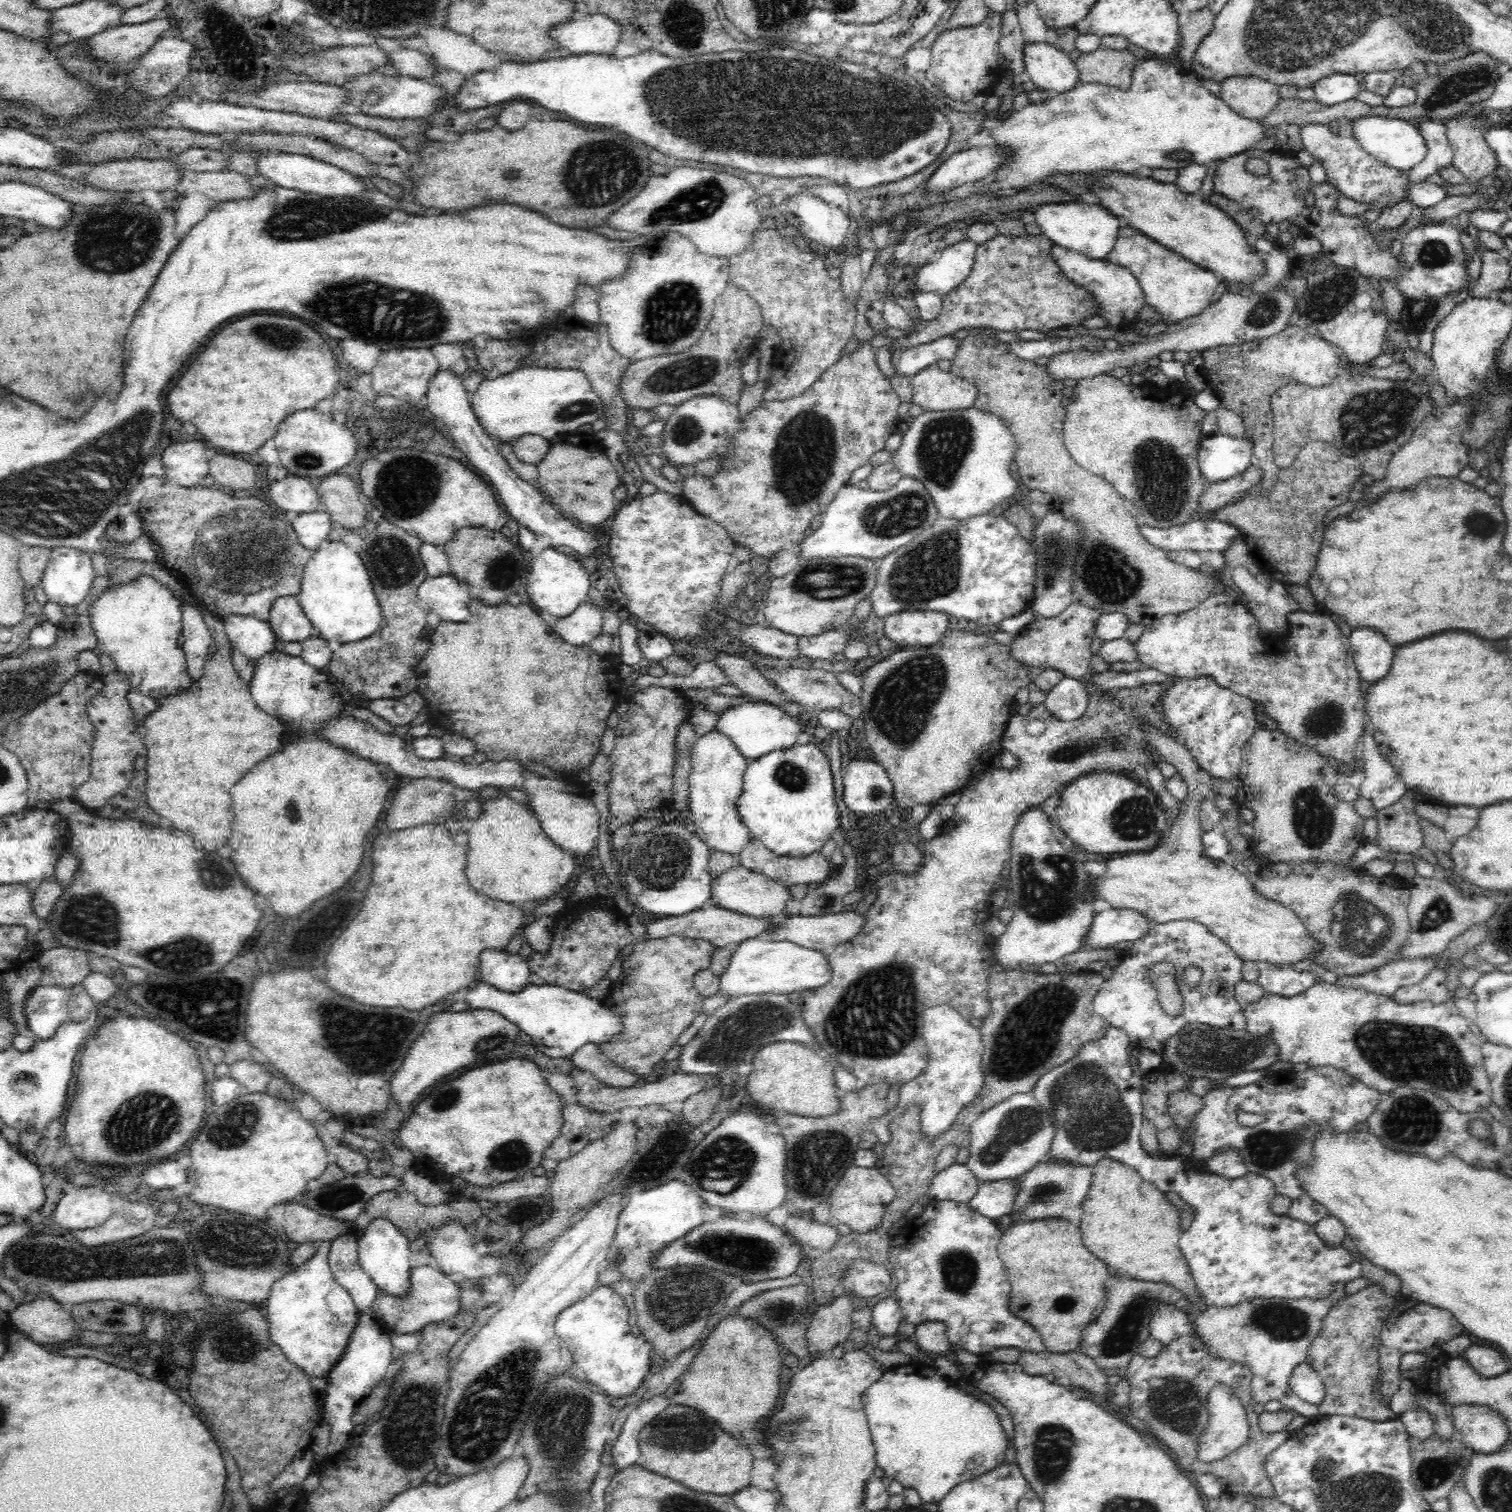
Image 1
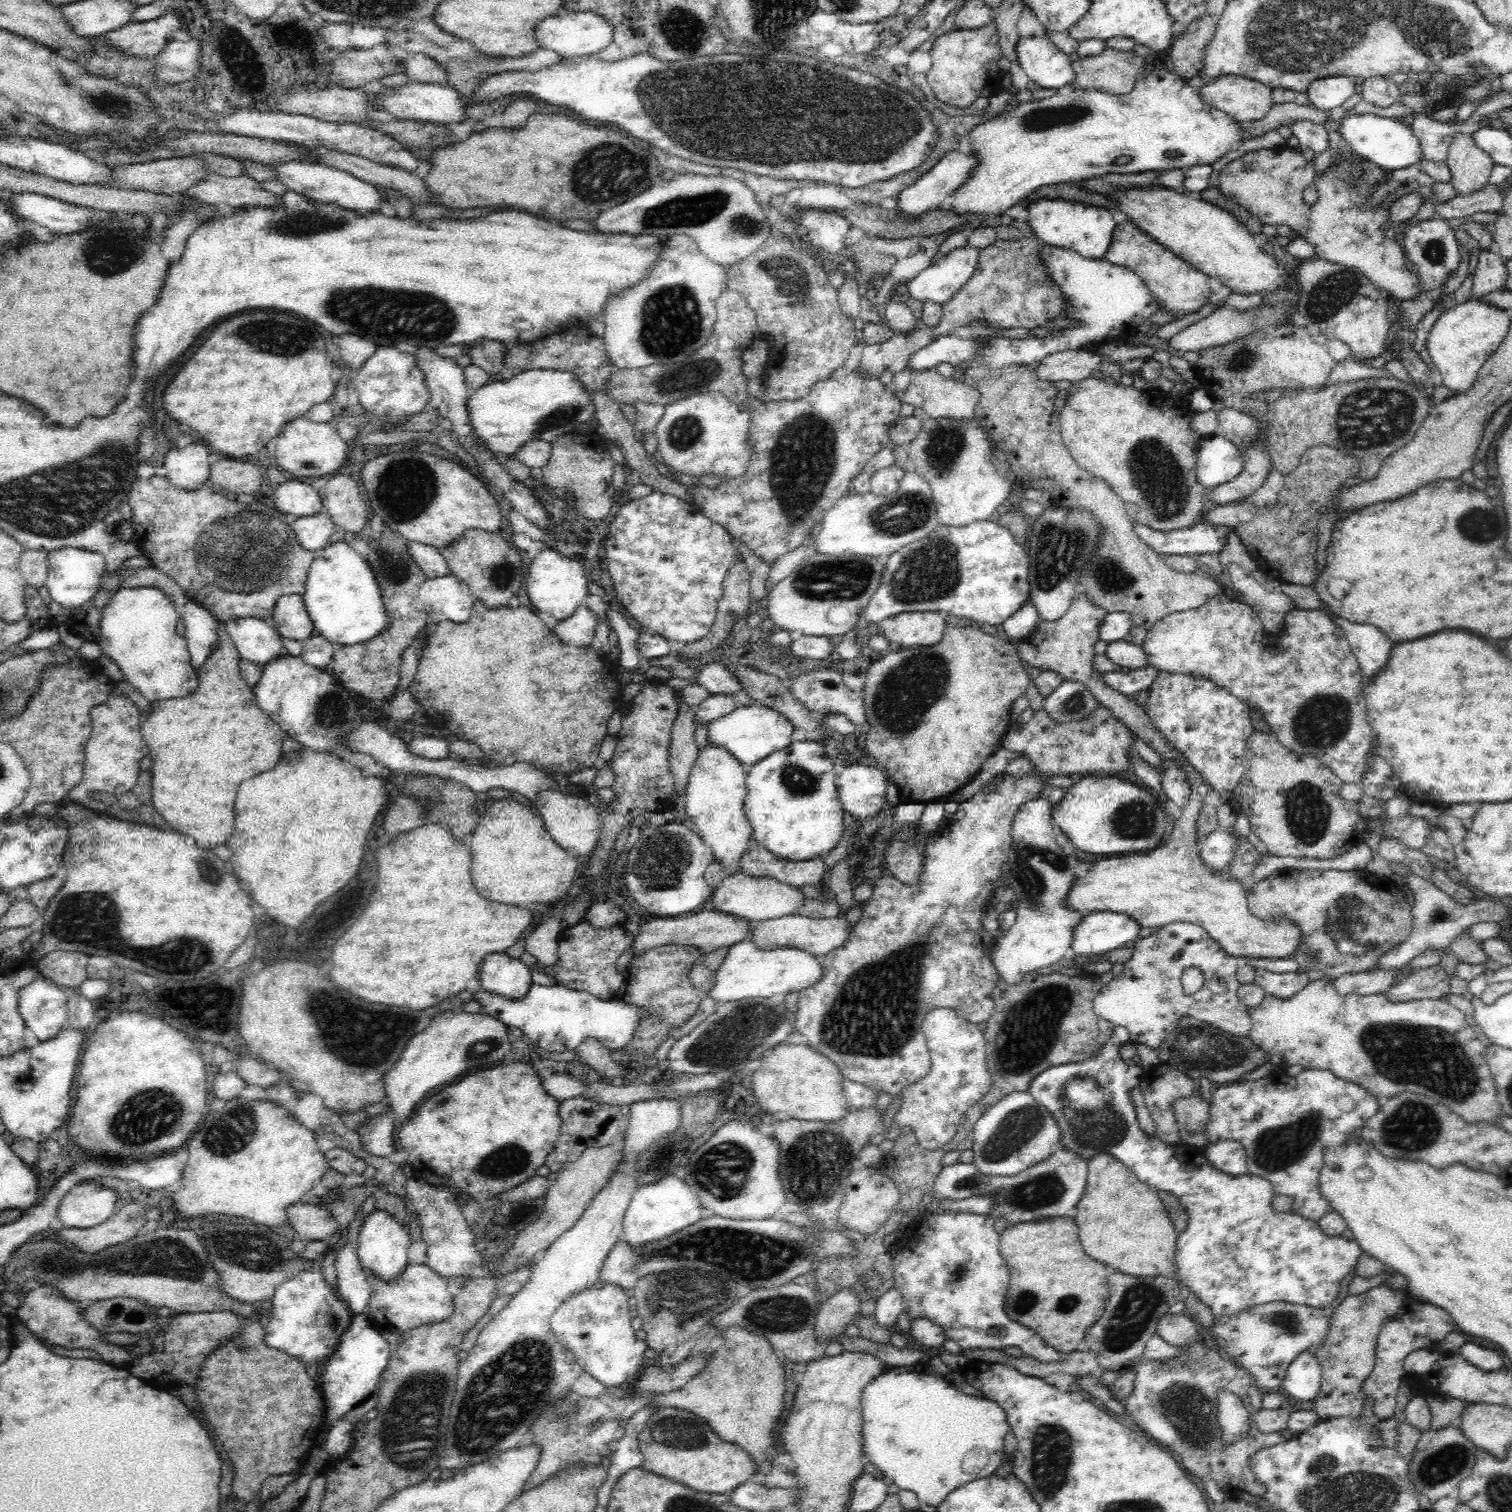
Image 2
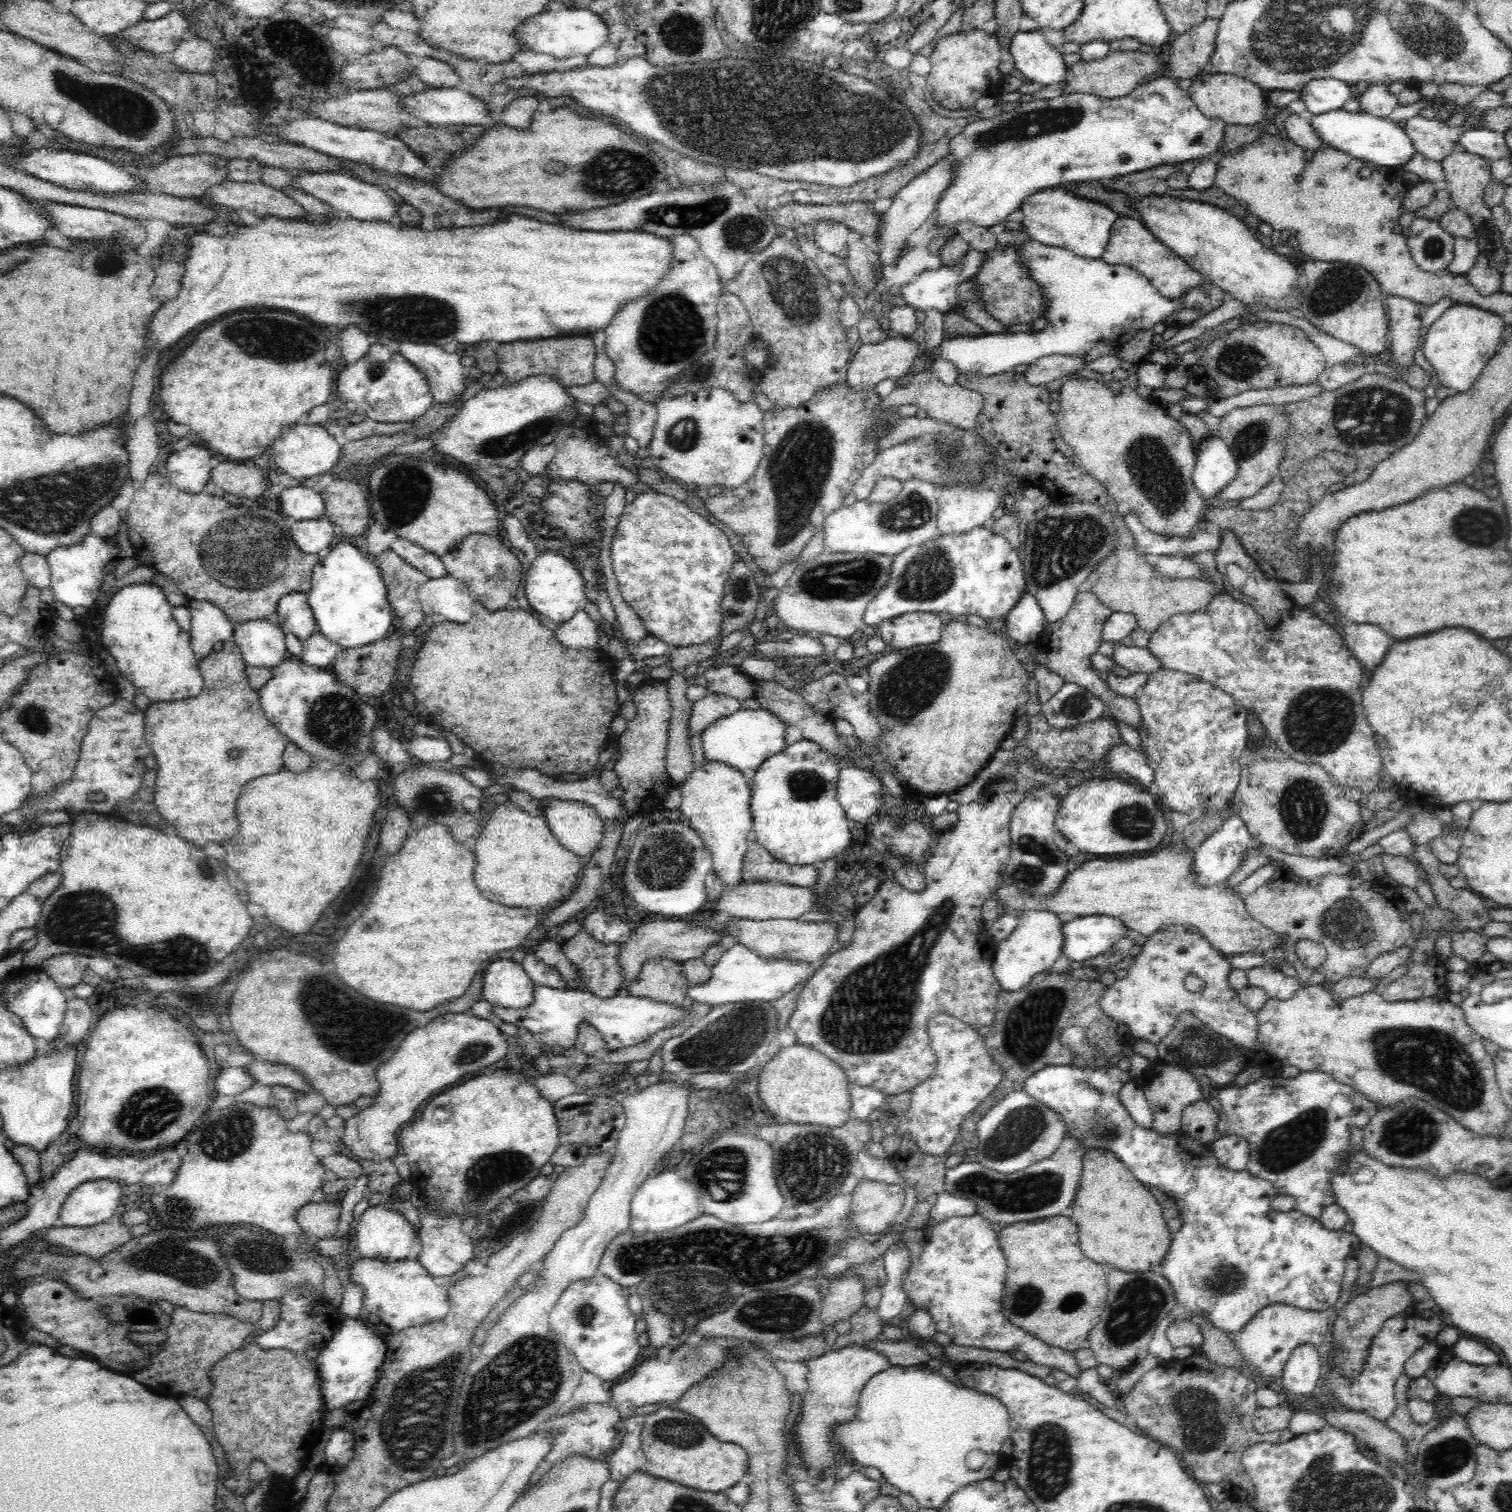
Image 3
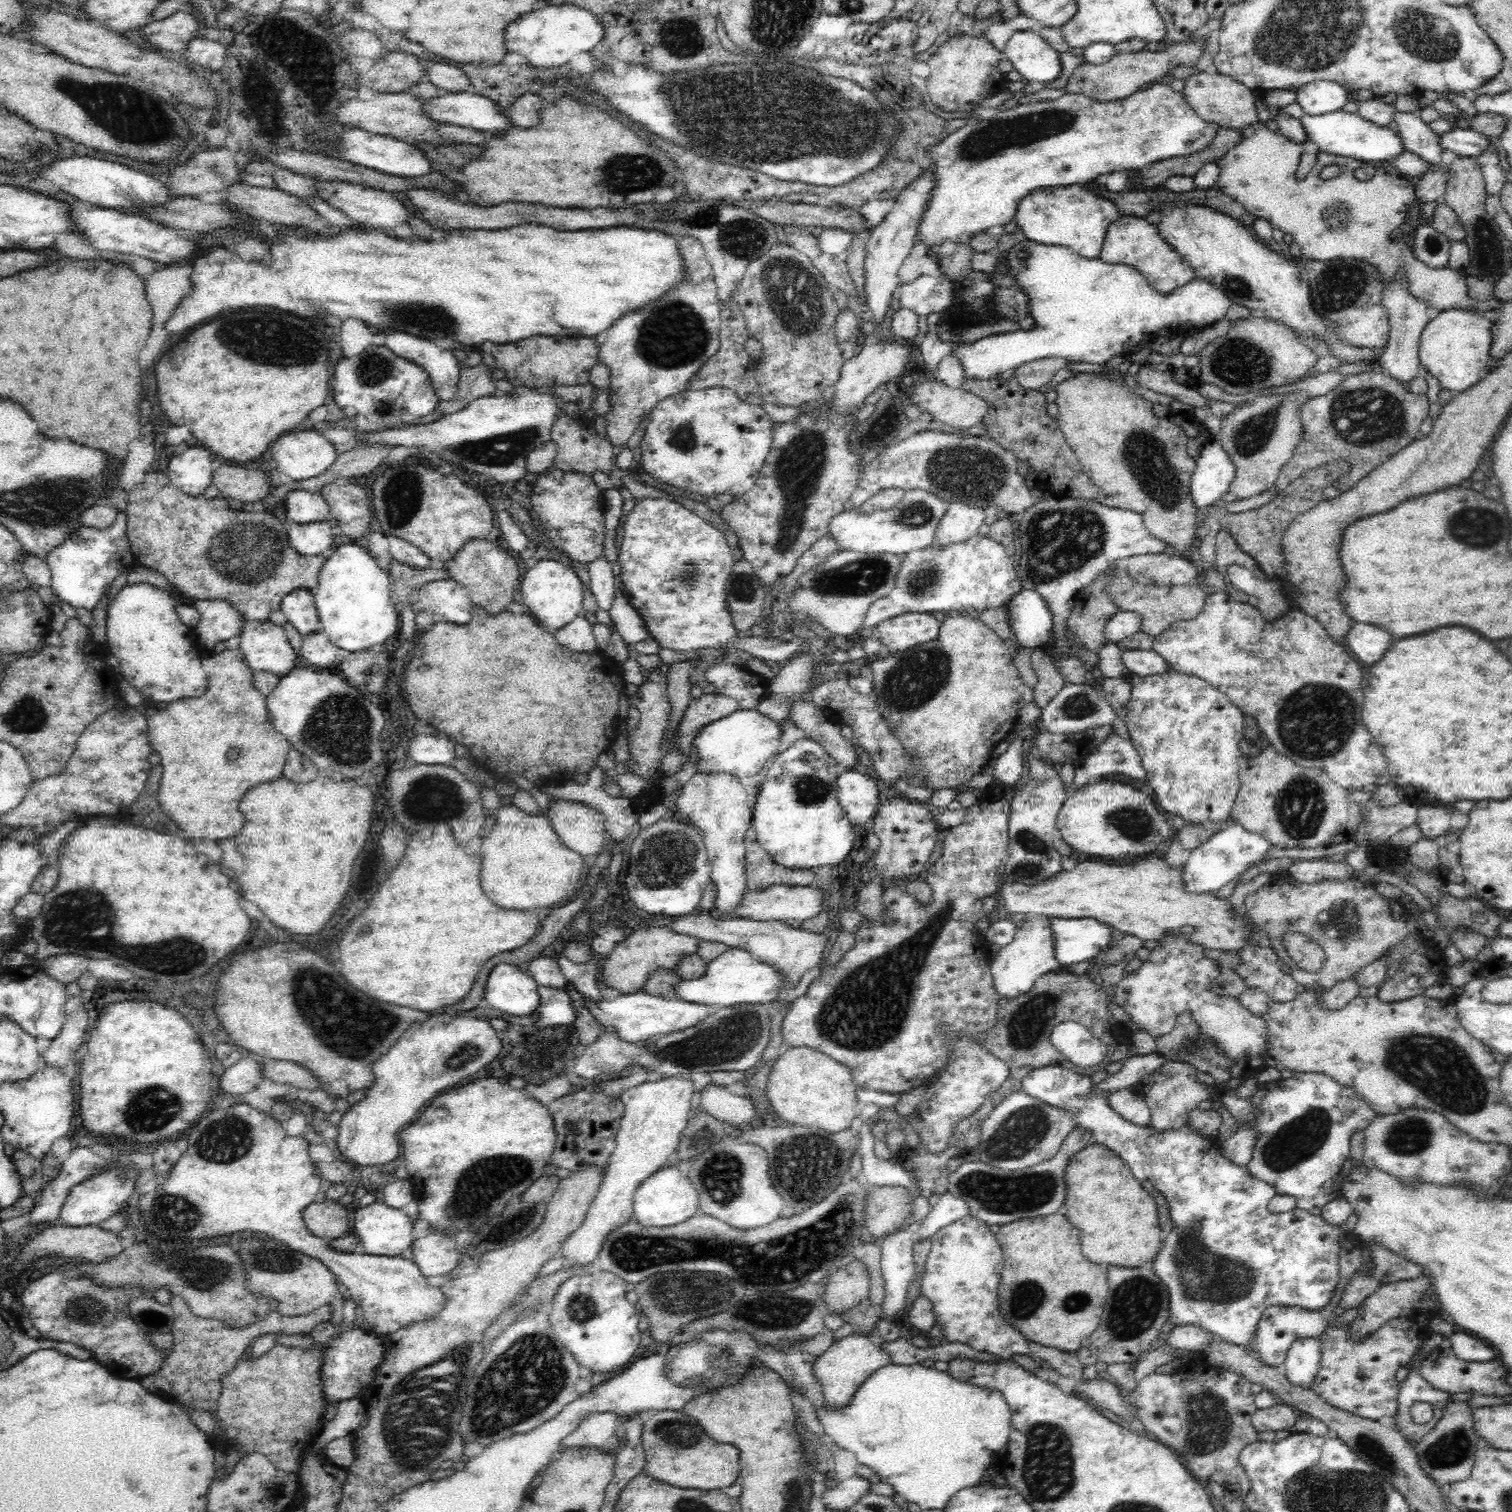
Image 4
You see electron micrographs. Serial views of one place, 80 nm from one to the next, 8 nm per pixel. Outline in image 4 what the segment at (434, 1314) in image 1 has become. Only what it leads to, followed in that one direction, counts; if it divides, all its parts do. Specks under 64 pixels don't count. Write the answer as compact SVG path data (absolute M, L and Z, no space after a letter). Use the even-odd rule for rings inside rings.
M235 1101L227 1109L210 1108L203 1116L204 1120L190 1130L188 1147L168 1170L166 1182L138 1200L136 1212L140 1216L141 1227L152 1242L192 1242L244 1230L266 1234L288 1245L293 1251L321 1260L338 1282L347 1286L352 1300L362 1308L364 1327L376 1336L390 1335L439 1312L444 1304L443 1292L426 1282L414 1261L399 1256L369 1255L362 1251L338 1252L329 1245L330 1240L314 1236L307 1229L303 1212L309 1204L319 1199L324 1182L316 1172L315 1164L308 1155L308 1143L302 1137L288 1136L285 1128L274 1118L264 1116L261 1110L241 1101Z

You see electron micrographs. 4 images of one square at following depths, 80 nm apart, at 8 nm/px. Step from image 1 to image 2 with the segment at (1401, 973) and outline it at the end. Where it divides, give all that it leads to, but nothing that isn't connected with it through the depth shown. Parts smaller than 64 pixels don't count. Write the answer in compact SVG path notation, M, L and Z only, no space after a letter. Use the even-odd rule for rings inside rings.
M1374 970L1367 971L1364 973L1359 974L1351 974L1347 973L1343 976L1340 976L1340 978L1333 981L1334 988L1336 991L1338 991L1338 995L1340 996L1348 996L1351 994L1354 995L1360 995L1360 996L1368 996L1370 994L1376 994L1376 993L1384 993L1392 984L1398 982L1398 979L1396 976L1394 976L1394 972L1391 970Z

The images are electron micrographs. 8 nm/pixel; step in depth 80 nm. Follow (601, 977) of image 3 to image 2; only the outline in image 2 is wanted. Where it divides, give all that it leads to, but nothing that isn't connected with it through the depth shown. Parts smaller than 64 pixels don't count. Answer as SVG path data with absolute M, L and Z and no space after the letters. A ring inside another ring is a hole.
M584 920L570 930L562 930L558 942L558 966L544 966L538 963L534 967L549 978L557 980L558 985L572 990L588 991L600 1000L612 999L625 981L624 972L618 972L617 960L626 949L630 949L633 942L632 936L618 926L612 930L594 930Z

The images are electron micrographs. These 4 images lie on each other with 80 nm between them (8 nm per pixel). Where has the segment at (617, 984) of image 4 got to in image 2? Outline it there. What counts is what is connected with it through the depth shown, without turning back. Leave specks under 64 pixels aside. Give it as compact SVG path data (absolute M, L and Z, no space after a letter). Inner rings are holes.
M708 905L699 912L687 916L658 917L652 919L652 922L640 924L639 934L632 936L634 942L630 944L630 949L632 949L633 960L636 960L636 957L640 956L641 953L648 952L649 949L660 945L690 946L706 955L716 948L731 947L733 944L740 943L751 935L752 930L754 930L752 921L716 912Z

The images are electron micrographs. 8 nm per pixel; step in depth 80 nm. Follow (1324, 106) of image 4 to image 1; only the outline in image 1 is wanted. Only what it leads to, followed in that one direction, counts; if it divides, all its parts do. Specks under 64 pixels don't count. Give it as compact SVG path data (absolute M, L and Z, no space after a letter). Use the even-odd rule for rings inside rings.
M1330 74L1312 86L1313 100L1324 106L1334 106L1352 100L1359 94L1358 83L1352 75Z

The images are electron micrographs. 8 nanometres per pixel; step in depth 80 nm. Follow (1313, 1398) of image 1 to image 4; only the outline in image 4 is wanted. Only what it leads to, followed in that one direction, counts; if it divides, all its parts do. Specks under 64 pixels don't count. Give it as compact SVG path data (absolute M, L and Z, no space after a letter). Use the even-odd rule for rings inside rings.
M1318 1338L1296 1339L1287 1350L1282 1366L1288 1382L1309 1389L1320 1368L1320 1341Z

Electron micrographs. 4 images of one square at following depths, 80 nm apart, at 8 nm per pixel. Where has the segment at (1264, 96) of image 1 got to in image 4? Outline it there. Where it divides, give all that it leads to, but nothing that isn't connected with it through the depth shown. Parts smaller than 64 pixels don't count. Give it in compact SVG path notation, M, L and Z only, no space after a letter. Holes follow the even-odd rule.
M1204 71L1195 73L1185 81L1185 86L1181 93L1184 100L1196 112L1196 115L1202 120L1212 121L1220 127L1240 131L1257 121L1254 90L1250 85L1241 84L1230 76L1210 75Z

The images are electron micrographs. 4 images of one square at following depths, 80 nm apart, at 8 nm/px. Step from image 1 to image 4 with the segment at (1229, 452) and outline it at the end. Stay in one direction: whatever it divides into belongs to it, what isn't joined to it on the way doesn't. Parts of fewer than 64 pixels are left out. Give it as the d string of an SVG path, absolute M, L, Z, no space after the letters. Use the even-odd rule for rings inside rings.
M1211 438L1202 449L1189 485L1192 501L1201 515L1216 501L1229 498L1234 480L1235 465L1219 440Z

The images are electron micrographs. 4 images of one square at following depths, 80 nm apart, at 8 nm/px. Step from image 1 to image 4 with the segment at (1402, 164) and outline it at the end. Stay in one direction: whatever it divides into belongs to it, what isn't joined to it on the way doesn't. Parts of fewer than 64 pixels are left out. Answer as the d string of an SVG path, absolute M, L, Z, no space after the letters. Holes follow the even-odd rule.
M1340 109L1320 116L1304 114L1298 120L1307 133L1307 140L1304 142L1314 144L1319 152L1379 163L1384 160L1392 161L1404 151L1403 140L1393 126L1380 127L1372 121L1364 120L1363 117L1358 116L1358 113L1348 113Z

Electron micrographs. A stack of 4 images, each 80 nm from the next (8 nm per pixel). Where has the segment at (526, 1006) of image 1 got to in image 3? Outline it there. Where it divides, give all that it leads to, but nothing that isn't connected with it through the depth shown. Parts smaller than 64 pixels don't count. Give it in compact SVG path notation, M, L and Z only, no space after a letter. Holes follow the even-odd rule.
M535 985L532 1004L523 1009L512 1009L494 1005L495 1018L508 1024L524 1026L537 1037L537 1042L546 1047L569 1049L575 1045L579 1034L580 1022L588 1022L595 1027L596 1032L604 1037L607 1049L618 1050L624 1047L638 1045L644 1042L650 1034L660 1032L680 1024L690 1012L673 1003L655 1002L645 996L632 996L629 993L619 993L612 997L600 998L590 991L576 989L555 989Z

